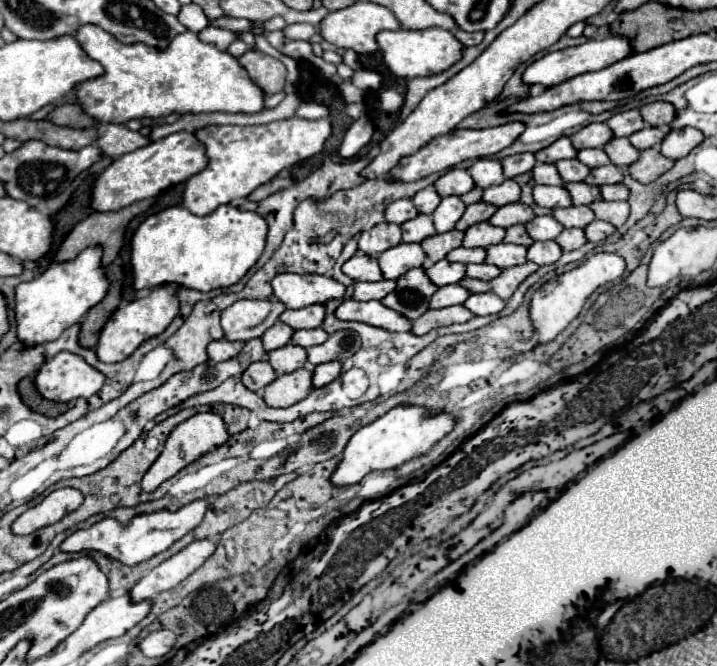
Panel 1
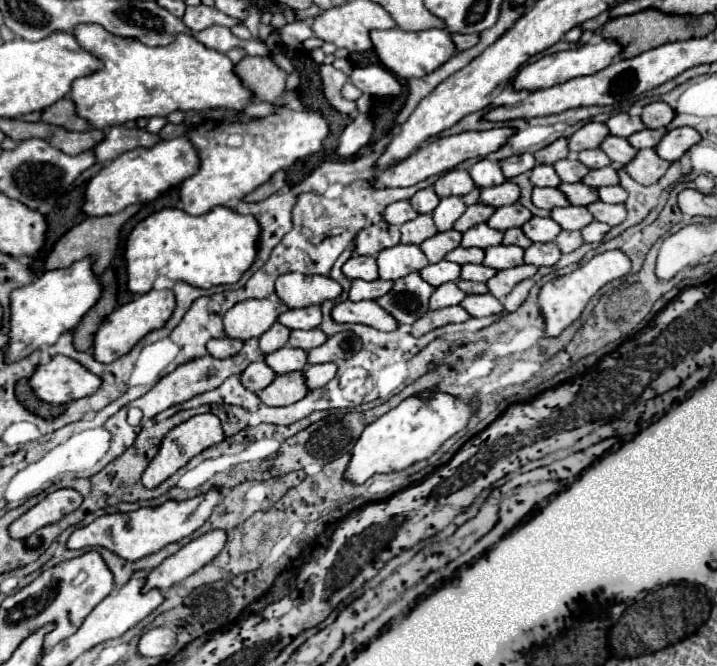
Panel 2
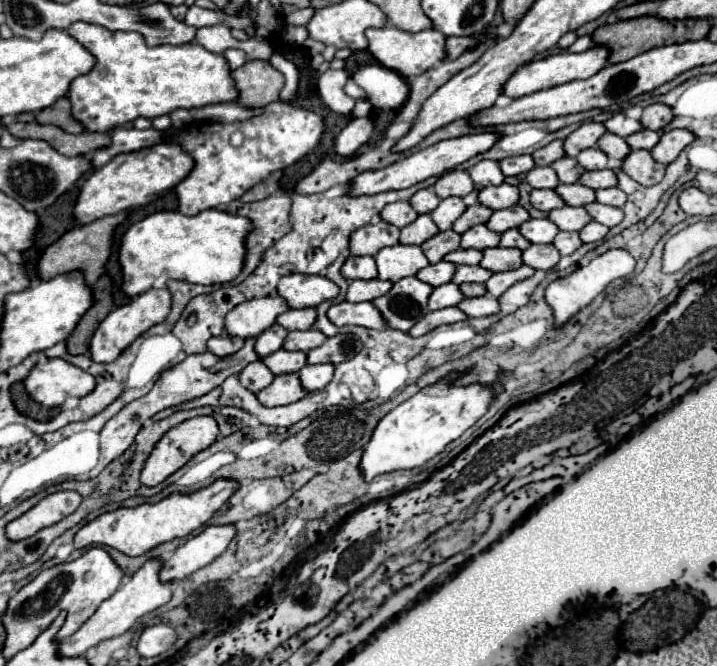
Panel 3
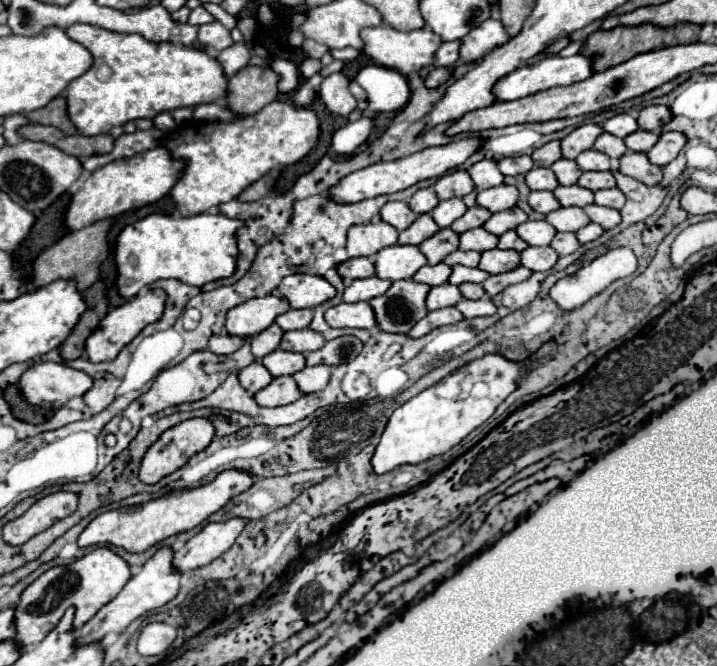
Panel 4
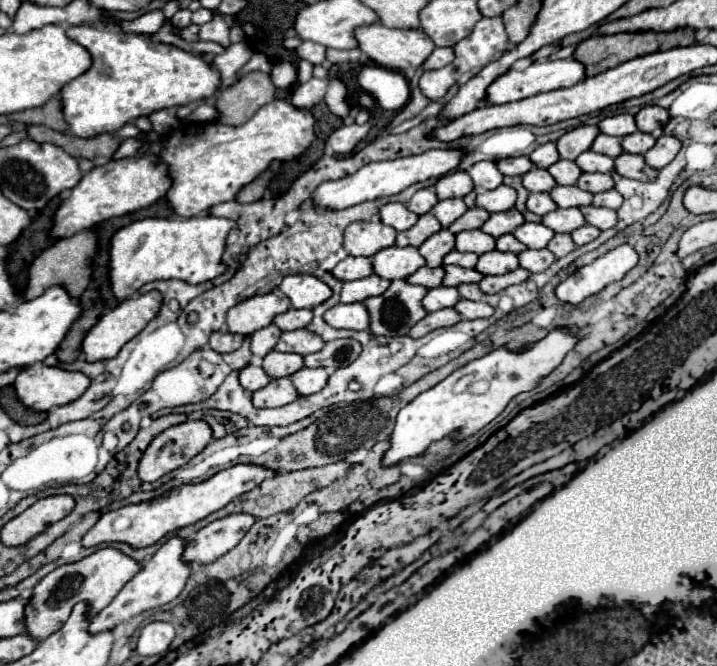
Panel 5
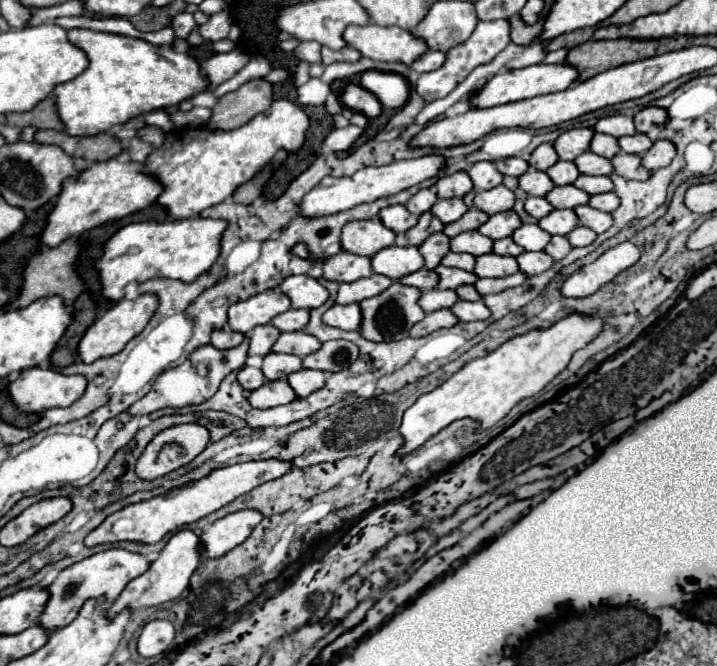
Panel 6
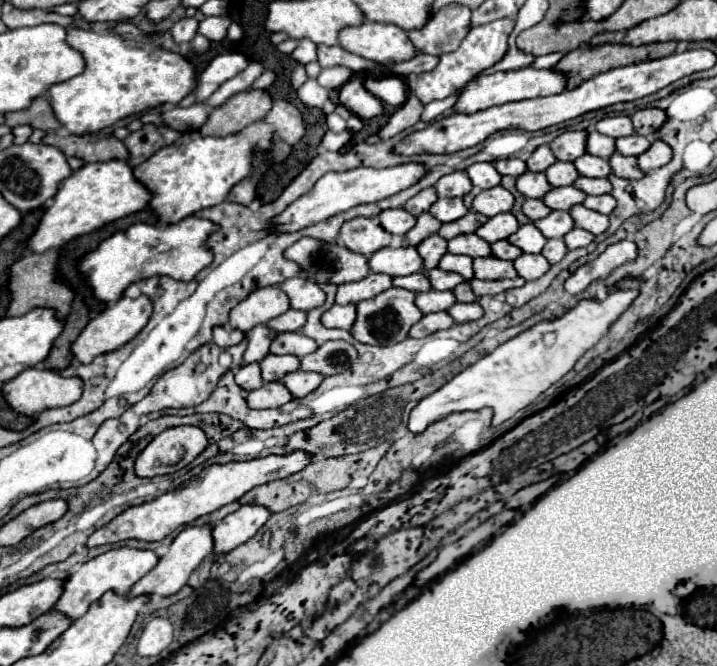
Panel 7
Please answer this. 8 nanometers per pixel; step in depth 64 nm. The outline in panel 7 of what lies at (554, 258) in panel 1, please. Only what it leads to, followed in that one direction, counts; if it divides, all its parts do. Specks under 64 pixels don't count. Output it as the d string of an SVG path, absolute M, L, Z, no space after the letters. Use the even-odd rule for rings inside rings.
M522 254L514 260L514 268L518 276L524 280L538 280L548 272L550 264L542 254Z

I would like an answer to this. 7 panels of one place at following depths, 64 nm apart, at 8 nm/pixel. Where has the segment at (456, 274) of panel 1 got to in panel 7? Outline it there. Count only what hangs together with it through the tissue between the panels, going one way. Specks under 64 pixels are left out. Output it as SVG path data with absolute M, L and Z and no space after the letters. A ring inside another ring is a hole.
M416 272L412 276L402 276L402 278L394 278L392 280L394 286L398 288L404 288L404 290L410 290L414 294L420 294L420 292L428 292L432 286L428 282L428 278L422 274L422 272Z

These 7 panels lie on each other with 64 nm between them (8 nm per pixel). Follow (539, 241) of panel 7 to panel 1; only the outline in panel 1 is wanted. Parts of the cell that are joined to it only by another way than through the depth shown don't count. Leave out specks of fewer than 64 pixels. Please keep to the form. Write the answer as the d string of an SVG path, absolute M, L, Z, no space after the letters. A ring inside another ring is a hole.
M536 216L526 224L526 232L532 240L554 240L564 226L554 216Z

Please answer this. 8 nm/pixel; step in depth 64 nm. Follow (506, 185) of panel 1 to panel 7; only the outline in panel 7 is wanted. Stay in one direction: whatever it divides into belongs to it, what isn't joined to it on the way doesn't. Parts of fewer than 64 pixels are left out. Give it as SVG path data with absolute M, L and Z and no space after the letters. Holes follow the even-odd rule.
M494 186L494 188L478 192L472 202L472 210L488 218L502 214L502 212L510 212L512 206L514 206L514 196L502 186Z

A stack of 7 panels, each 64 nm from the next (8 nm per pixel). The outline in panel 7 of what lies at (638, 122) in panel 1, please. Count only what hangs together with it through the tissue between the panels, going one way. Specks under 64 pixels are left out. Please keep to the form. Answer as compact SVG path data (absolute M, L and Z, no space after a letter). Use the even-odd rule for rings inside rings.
M612 116L612 118L602 118L596 124L596 130L600 134L606 134L610 138L622 138L622 136L630 136L634 134L632 128L632 120L628 116Z

